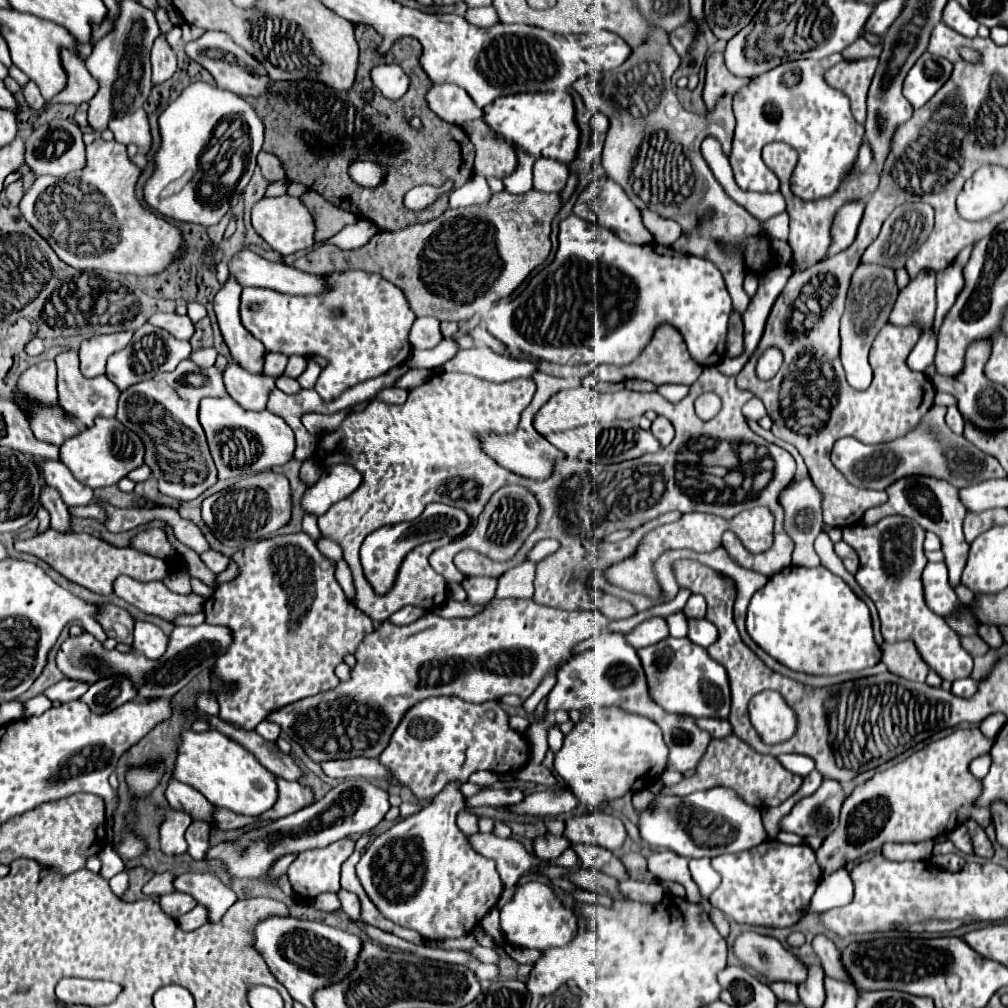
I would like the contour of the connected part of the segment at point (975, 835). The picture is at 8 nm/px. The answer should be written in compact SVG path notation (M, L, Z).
M966 821L964 823L968 827L968 833L970 833L970 839L972 839L972 847L974 847L974 855L980 855L980 857L992 857L994 849L992 849L992 843L990 839L986 837L984 829L976 823L976 821Z

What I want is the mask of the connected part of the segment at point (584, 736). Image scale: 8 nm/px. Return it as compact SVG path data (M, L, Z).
M590 707L582 713L584 719L564 737L562 749L554 755L556 773L576 797L584 801L612 801L628 791L646 789L660 779L668 749L654 721L618 707Z

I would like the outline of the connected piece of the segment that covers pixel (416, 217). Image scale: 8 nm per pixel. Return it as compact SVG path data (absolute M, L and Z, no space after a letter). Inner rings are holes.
M356 25L356 41L360 45L360 67L356 85L350 93L334 93L332 89L326 89L326 85L304 79L276 81L272 83L270 95L246 97L266 127L264 151L280 157L288 181L298 181L308 189L318 191L338 207L346 205L352 213L370 219L382 231L398 231L432 221L448 209L450 195L444 193L424 211L410 211L402 203L406 191L422 183L442 185L448 177L454 181L454 187L462 187L472 179L474 147L456 123L448 123L428 109L426 93L434 83L420 65L422 45L416 39L402 37L388 53L380 55L376 49L382 43L382 37L372 27ZM384 63L400 65L410 77L408 91L396 101L386 99L370 79L370 71ZM364 91L374 93L370 103L362 97ZM414 115L422 117L420 129L410 125ZM452 133L462 135L462 141L454 139ZM358 155L368 155L370 159L388 165L390 177L382 189L366 189L350 179L346 167L350 161L356 161Z

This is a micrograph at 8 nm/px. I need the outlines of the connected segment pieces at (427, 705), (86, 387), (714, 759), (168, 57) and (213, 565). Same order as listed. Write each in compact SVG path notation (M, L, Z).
M456 695L446 697L430 697L426 701L420 701L412 705L398 727L394 729L388 747L380 753L380 761L394 773L396 781L406 785L416 799L430 799L434 797L448 781L462 781L466 783L468 777L474 771L486 769L492 773L512 773L524 767L530 759L530 743L526 737L522 737L518 731L508 727L508 715L496 701L488 703L466 703Z
M62 351L60 355L56 355L56 367L58 367L58 397L60 397L60 405L72 413L78 423L82 423L84 427L94 425L96 417L114 417L116 415L116 403L120 397L120 389L106 377L106 375L98 375L98 377L84 377L80 373L80 361L78 361L78 351Z
M728 735L724 739L714 739L710 743L710 749L706 751L706 757L702 759L702 765L698 765L696 773L692 777L686 777L678 785L666 787L666 793L688 795L692 791L728 787L734 789L748 805L754 805L758 809L768 809L784 803L792 793L798 791L798 785L802 785L802 777L790 773L776 757L760 755L746 741L738 739L736 735Z
M160 35L152 47L152 83L162 83L176 71L176 53L168 45L166 35Z
M206 551L206 553L200 555L200 559L212 573L222 573L228 565L228 557L218 553L218 551Z

